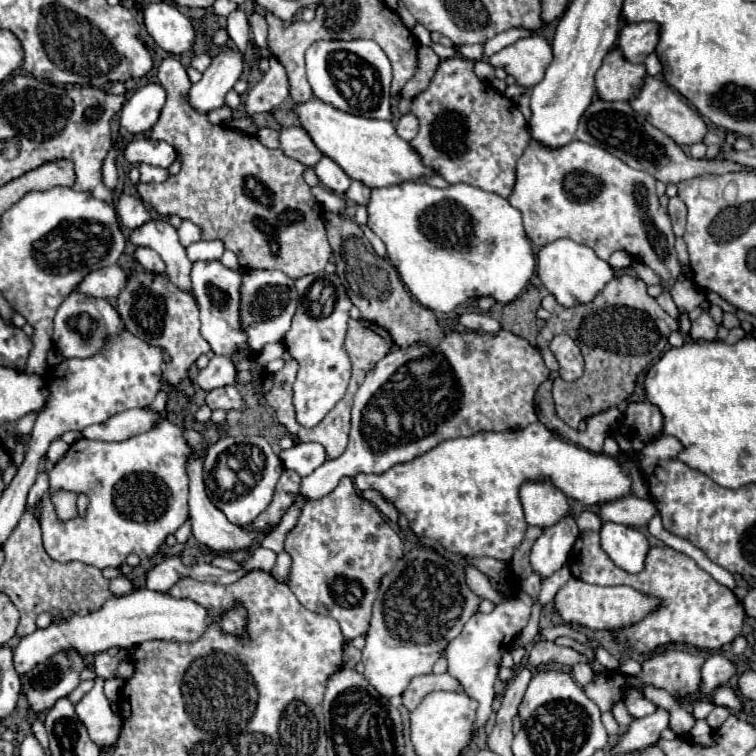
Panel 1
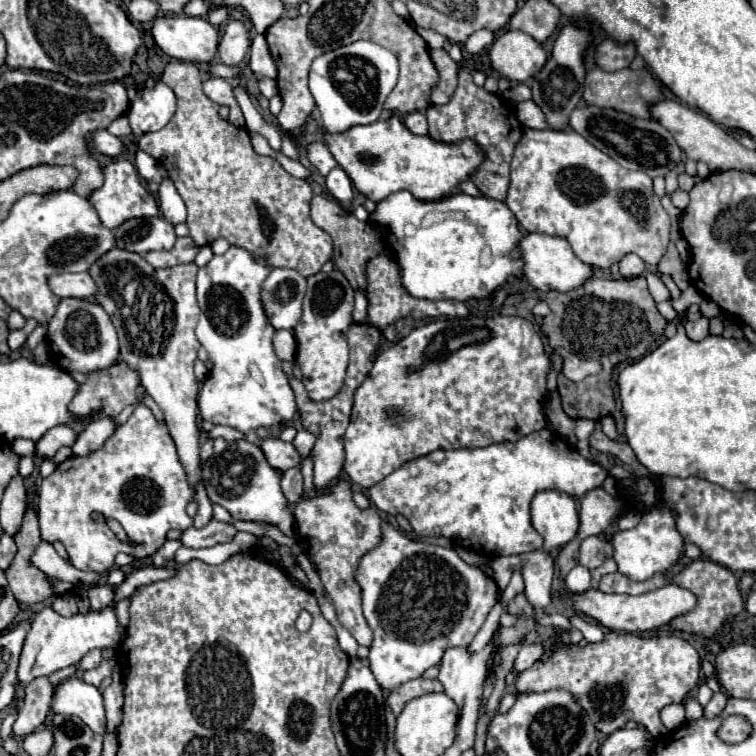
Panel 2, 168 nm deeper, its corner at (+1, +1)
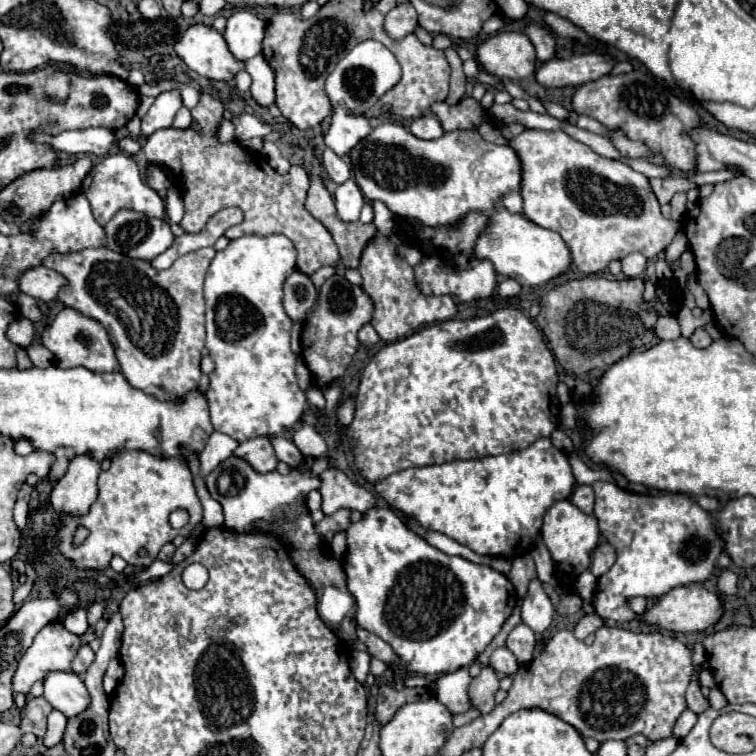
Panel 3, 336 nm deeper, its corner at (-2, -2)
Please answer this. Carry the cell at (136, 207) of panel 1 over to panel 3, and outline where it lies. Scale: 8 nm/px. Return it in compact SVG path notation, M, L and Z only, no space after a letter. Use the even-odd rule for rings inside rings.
M109 154L105 160L101 160L99 164L93 166L93 170L85 176L81 192L87 196L93 216L95 220L105 226L119 210L135 210L141 214L147 214L151 218L163 218L165 216L165 208L163 208L163 200L159 198L159 194L149 188L149 184L141 178L139 166L135 164L135 160L131 156L113 156Z

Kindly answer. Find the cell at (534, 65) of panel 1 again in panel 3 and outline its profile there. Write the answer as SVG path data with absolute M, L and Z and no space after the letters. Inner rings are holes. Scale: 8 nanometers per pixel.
M499 32L477 48L477 60L501 80L521 80L537 70L537 56L523 32Z

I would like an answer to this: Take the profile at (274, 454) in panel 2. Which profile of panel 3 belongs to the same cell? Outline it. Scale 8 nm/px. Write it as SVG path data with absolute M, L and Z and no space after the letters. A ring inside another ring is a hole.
M257 436L257 438L241 442L233 454L243 456L257 472L263 472L263 474L275 470L279 464L275 450L265 436Z

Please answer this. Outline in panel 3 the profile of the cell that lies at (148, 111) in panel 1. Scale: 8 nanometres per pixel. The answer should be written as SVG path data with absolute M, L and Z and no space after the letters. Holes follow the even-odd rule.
M179 90L163 92L155 98L153 106L147 110L147 114L141 120L141 134L143 138L149 138L159 128L169 128L175 120L177 110L181 108L181 94Z

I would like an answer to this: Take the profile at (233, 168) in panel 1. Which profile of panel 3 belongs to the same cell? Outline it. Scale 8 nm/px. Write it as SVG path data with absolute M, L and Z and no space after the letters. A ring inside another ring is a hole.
M199 90L199 104L191 108L191 116L201 130L191 126L163 128L155 132L143 148L147 160L151 164L159 164L183 196L183 230L201 232L213 214L235 206L243 210L245 218L243 224L235 224L227 230L227 238L283 234L295 244L299 272L311 276L321 266L335 266L339 252L329 230L305 210L305 198L309 192L309 176L305 174L305 168L291 166L287 174L279 174L261 154L245 152L237 140L229 140L225 144L219 142L215 130L223 118L223 104L205 90Z

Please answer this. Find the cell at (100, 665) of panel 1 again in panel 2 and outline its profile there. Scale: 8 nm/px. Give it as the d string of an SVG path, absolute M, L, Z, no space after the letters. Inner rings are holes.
M92 649L92 651L88 651L88 653L80 659L78 669L80 669L80 671L86 671L86 669L96 669L100 663L102 663L102 655L100 655L100 651L98 651L98 649Z

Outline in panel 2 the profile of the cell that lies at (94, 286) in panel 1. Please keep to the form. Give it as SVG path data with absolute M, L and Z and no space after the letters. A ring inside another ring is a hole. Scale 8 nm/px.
M56 273L48 277L48 285L52 293L60 299L64 297L78 297L90 299L96 293L96 285L88 273Z

